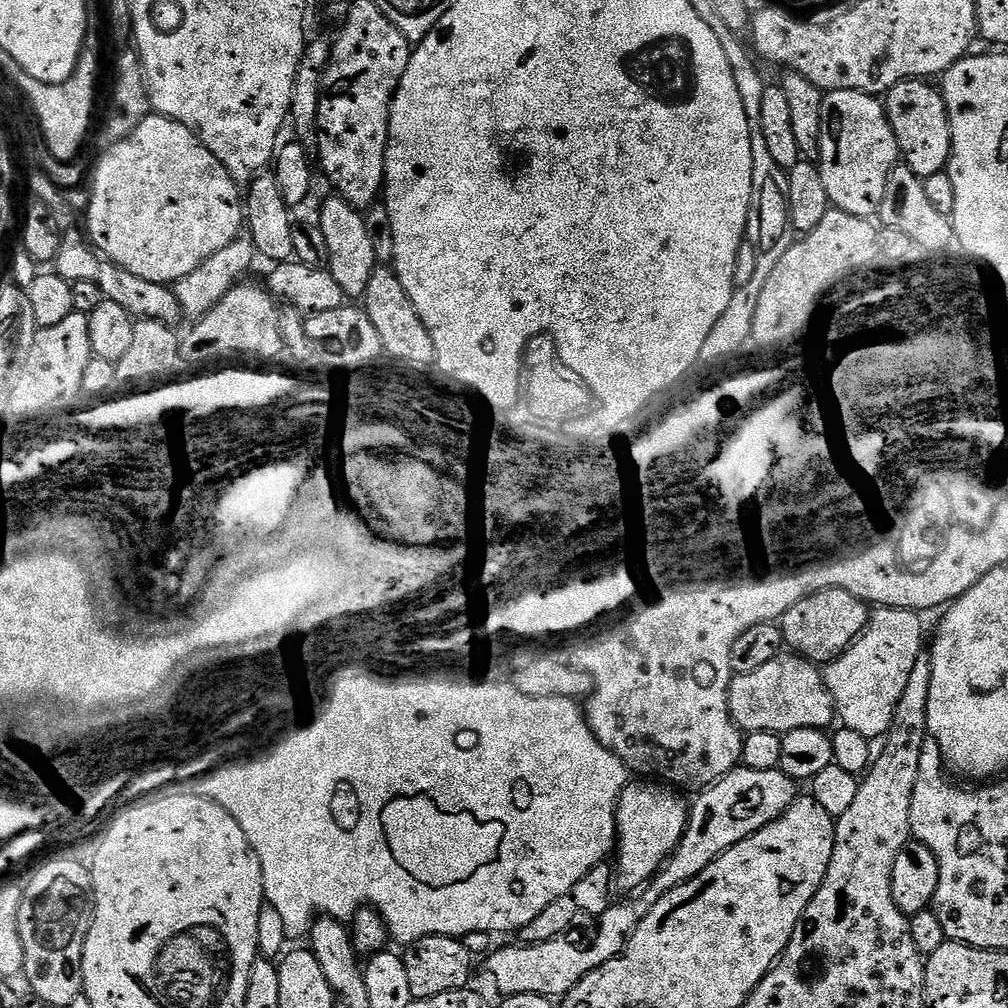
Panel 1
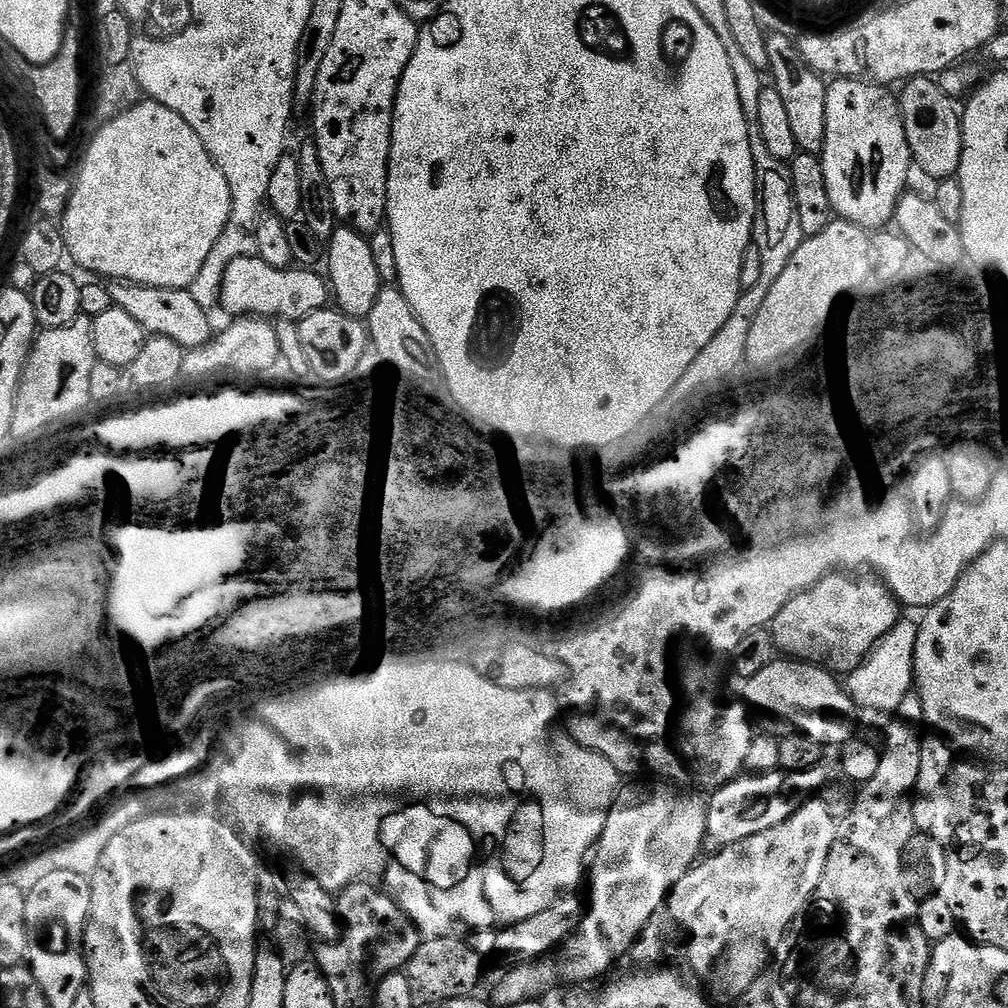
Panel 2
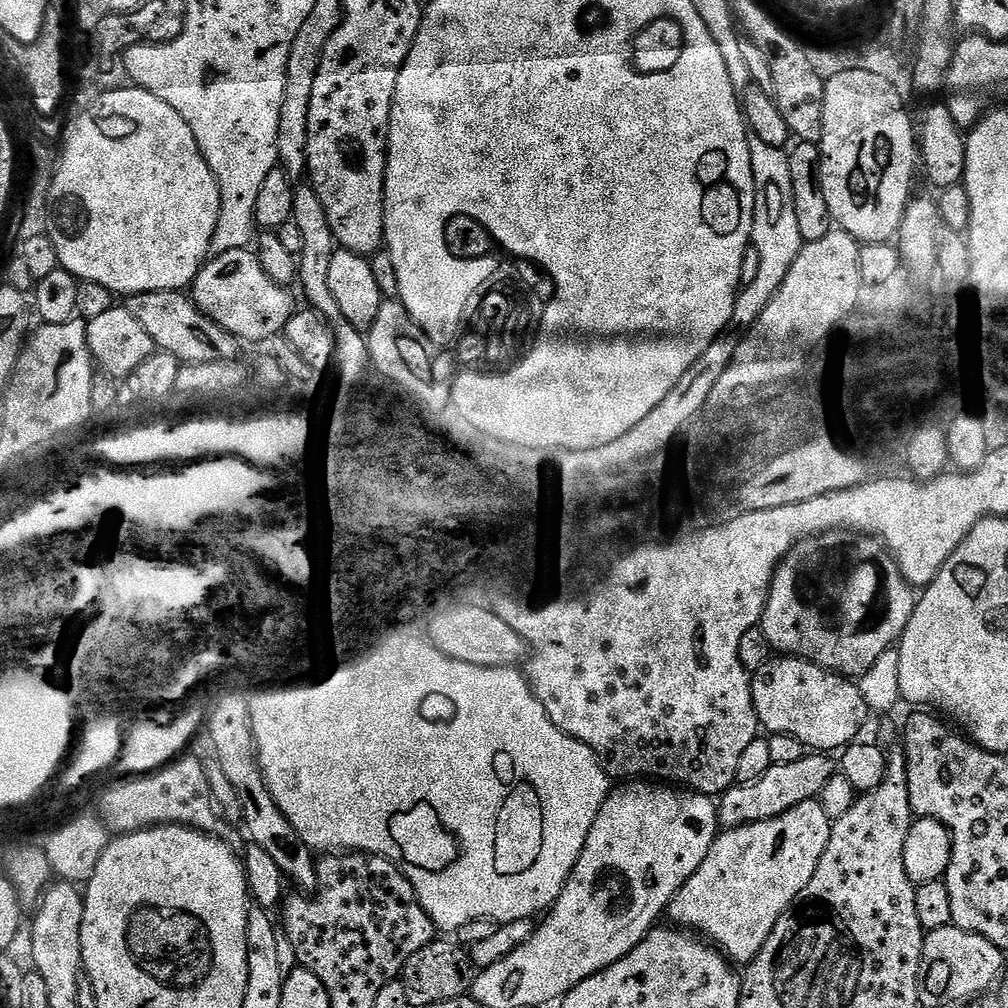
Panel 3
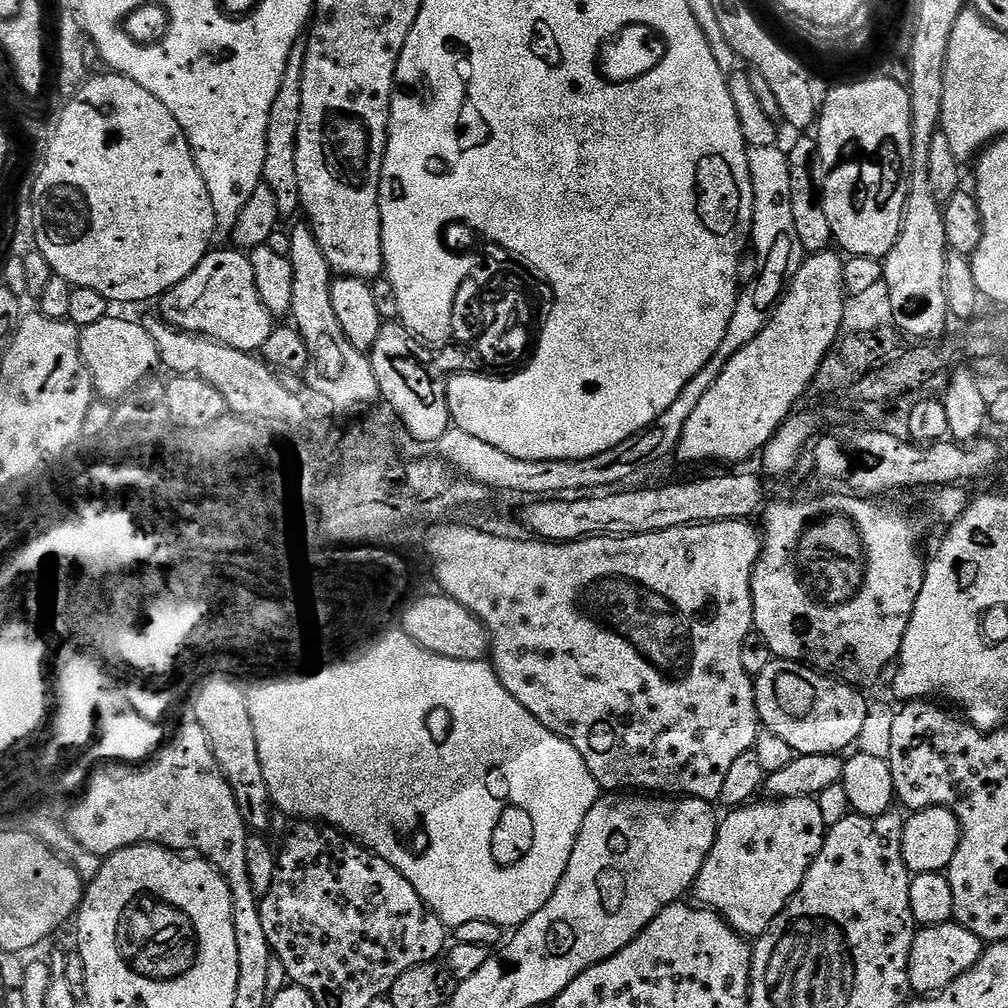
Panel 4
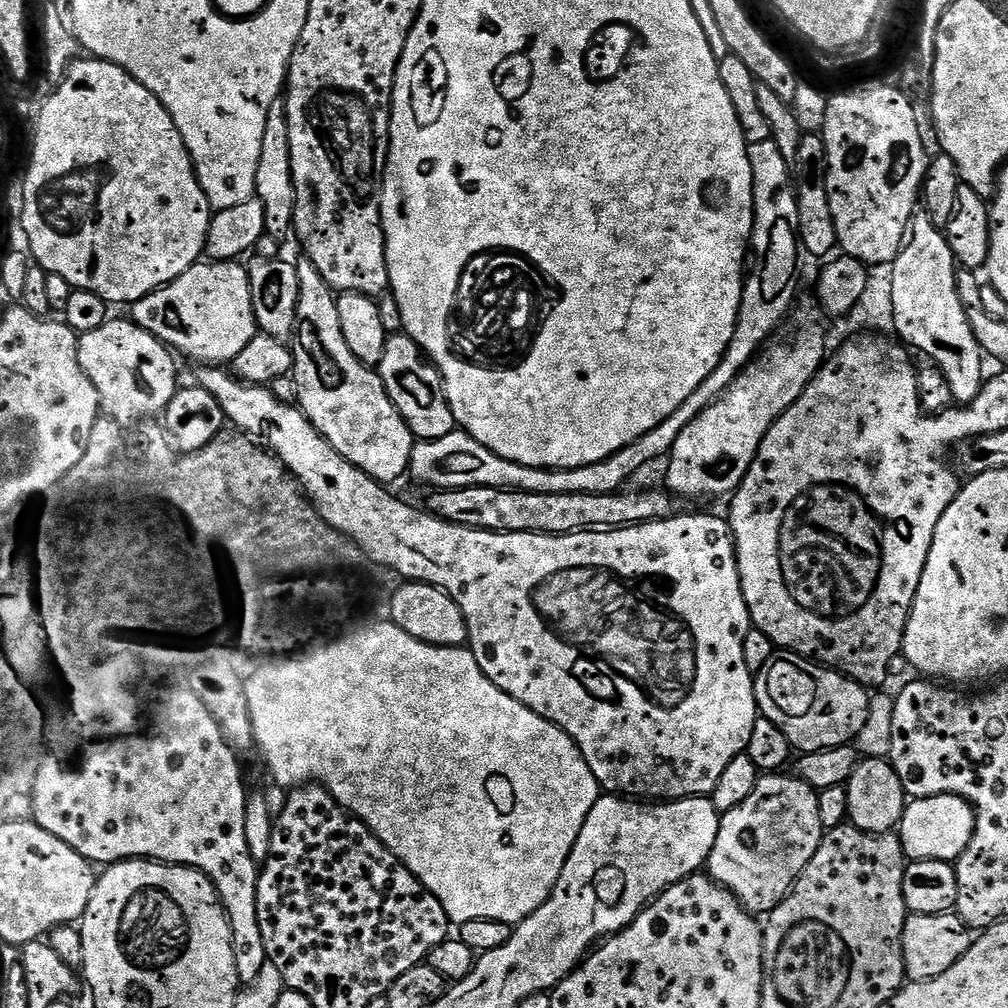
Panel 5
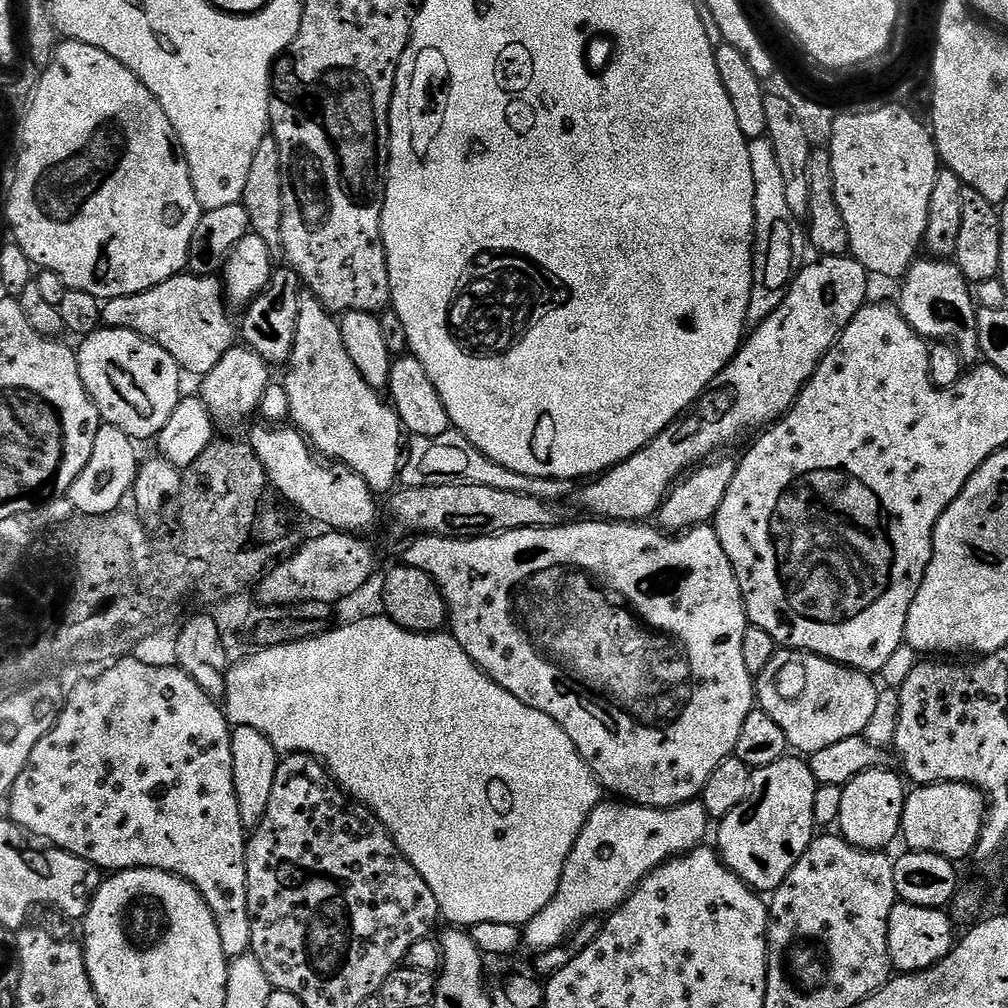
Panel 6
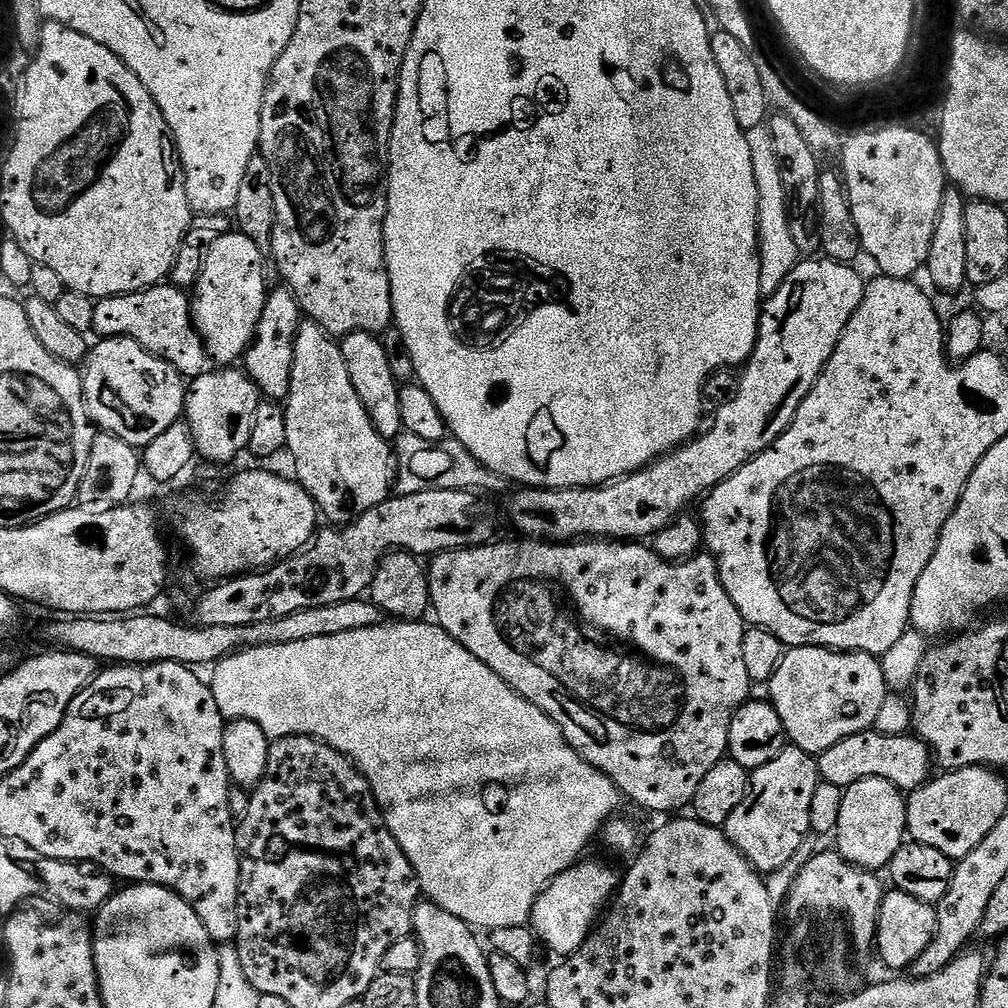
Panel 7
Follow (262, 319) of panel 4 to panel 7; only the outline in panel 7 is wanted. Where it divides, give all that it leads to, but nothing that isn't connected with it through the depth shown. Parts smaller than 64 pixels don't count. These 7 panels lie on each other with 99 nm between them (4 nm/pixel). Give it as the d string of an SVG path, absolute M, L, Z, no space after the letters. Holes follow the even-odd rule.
M168 282L156 284L144 292L97 300L92 332L100 338L130 338L141 344L150 354L170 362L170 366L174 366L174 370L178 370L185 378L201 376L210 364L204 340L196 333L196 325L192 323L192 301L189 293Z

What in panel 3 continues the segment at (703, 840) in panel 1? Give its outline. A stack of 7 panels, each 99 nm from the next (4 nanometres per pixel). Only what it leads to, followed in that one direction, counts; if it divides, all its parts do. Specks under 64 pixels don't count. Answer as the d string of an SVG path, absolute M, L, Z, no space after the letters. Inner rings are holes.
M806 754L798 758L798 762L790 762L786 766L773 764L762 778L753 784L736 784L728 789L718 800L718 815L725 829L741 828L754 822L766 822L770 818L778 818L786 814L794 806L807 800L815 800L820 795L822 786L830 782L834 774L834 760L828 754Z

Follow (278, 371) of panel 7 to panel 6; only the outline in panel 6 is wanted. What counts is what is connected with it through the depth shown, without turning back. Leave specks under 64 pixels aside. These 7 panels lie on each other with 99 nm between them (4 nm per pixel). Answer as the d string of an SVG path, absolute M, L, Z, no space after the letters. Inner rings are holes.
M287 266L277 267L272 277L268 279L268 285L263 292L259 292L247 305L244 316L244 328L242 324L242 340L247 347L262 357L269 366L287 365L292 358L294 346L294 334L298 326L298 314L300 313L300 293L302 281L299 274Z

